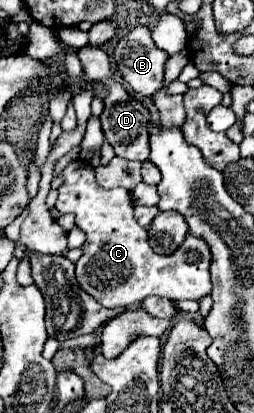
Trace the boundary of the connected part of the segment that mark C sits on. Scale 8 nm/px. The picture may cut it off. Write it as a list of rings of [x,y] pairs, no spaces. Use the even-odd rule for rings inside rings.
[[[72,161],[62,171],[62,177],[64,183],[58,187],[56,209],[60,213],[74,213],[76,227],[86,233],[82,257],[76,263],[76,279],[78,285],[102,307],[126,309],[140,303],[148,295],[166,297],[174,303],[184,299],[200,301],[210,295],[210,249],[202,239],[188,235],[176,253],[160,257],[152,251],[144,229],[134,219],[134,201],[130,191],[106,191],[98,187],[94,169],[84,161]]]

